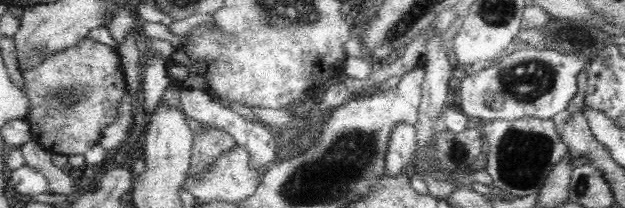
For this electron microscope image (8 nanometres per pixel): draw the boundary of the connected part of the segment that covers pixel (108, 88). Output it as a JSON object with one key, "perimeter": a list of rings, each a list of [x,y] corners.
{"perimeter":[[[90,37],[83,38],[76,46],[70,46],[62,52],[48,52],[40,66],[22,73],[25,81],[22,91],[30,99],[30,108],[25,118],[30,123],[32,139],[36,139],[50,154],[84,154],[98,143],[104,128],[118,118],[118,106],[126,91],[123,71],[117,49]]]}

